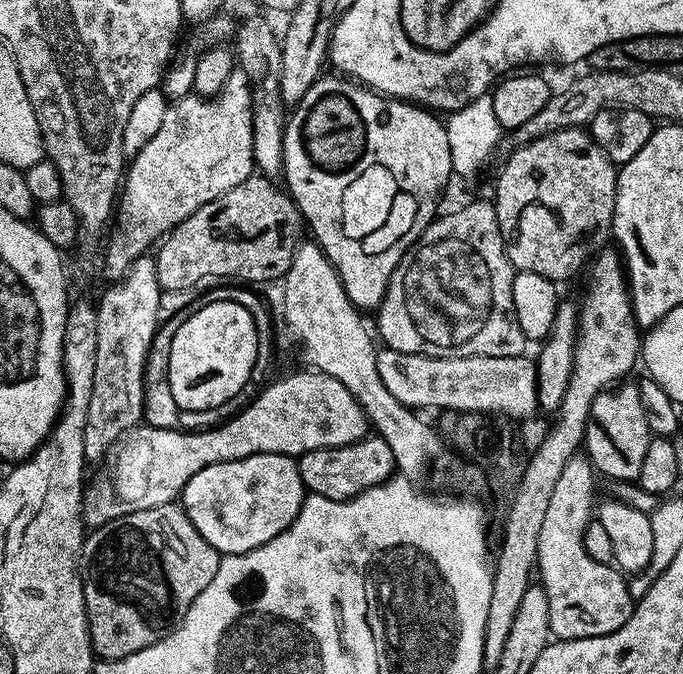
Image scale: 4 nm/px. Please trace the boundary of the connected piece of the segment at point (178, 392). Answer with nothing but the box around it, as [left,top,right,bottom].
[168,300,258,411]

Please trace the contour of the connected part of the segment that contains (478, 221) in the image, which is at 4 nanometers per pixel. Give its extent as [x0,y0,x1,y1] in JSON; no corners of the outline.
[375,200,526,358]

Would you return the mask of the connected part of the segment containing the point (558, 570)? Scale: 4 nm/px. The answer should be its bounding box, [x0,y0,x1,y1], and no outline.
[536,454,634,640]

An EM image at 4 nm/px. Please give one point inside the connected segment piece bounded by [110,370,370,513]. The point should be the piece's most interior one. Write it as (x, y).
(304, 411)

